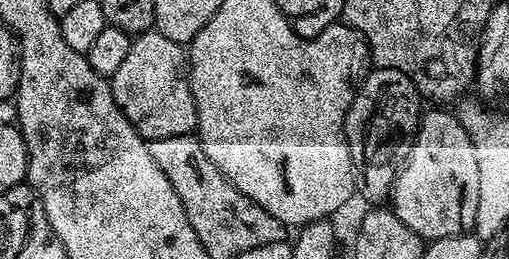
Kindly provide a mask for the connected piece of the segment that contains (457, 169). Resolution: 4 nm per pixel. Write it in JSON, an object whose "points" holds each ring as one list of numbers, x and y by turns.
{"points":[[448,108,432,109,436,110,425,109,421,113,420,127,416,129,416,137,399,167,390,195,390,209,396,213,398,220,425,240,469,233,475,227,478,216,478,156,474,152,474,144,453,111,451,114]]}

